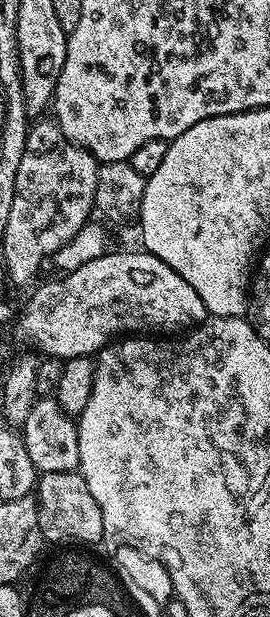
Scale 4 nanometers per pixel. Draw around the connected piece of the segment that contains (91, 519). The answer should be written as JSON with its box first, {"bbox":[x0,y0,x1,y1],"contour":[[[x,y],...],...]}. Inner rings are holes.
{"bbox":[36,471,104,543],"contour":[[[43,471],[36,488],[38,516],[43,540],[50,543],[103,542],[104,521],[96,497],[88,490],[84,477],[78,471]]]}

